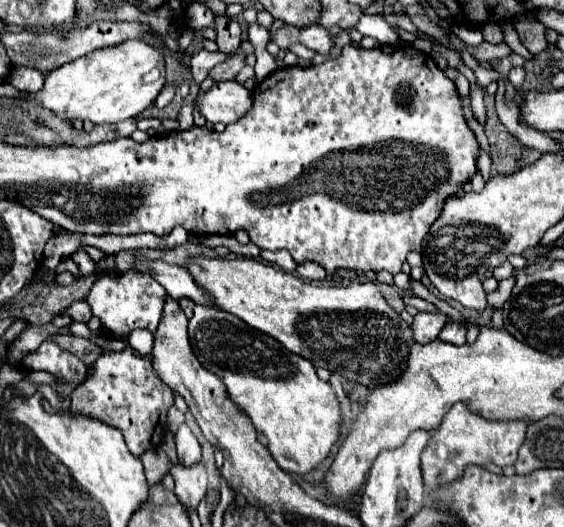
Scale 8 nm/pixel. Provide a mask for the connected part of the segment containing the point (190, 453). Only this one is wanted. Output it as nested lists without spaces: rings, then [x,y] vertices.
[[[183,423],[177,433],[175,433],[175,441],[177,441],[177,455],[179,455],[179,463],[189,467],[195,465],[201,459],[201,447],[197,437],[191,433],[191,429]]]

